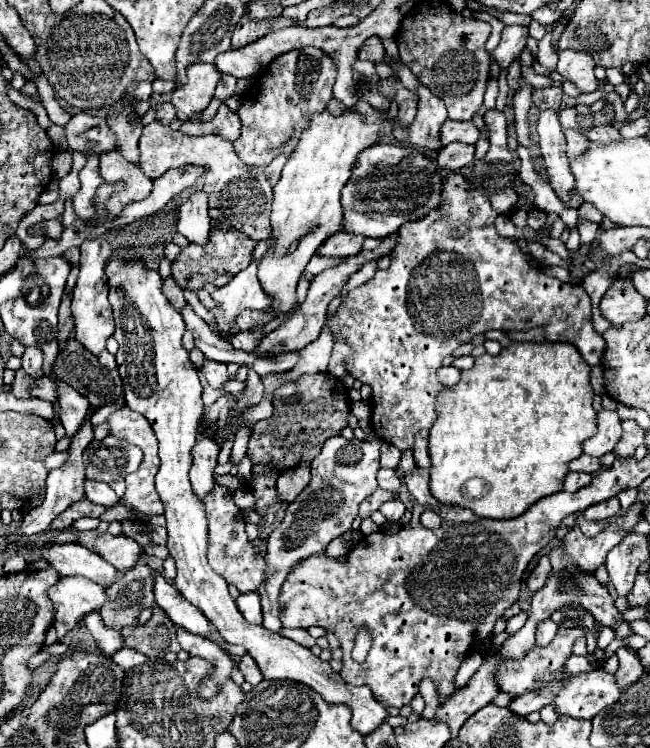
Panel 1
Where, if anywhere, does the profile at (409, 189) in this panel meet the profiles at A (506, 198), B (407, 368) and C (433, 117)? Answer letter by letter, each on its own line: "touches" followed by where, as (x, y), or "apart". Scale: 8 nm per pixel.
A: apart
B: touches (430, 210)
C: touches (414, 146)

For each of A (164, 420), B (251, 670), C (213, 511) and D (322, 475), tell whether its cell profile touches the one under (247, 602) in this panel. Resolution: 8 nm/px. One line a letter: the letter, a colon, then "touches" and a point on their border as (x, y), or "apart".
A: touches (243, 615)
B: apart
C: touches (249, 592)
D: touches (260, 607)

